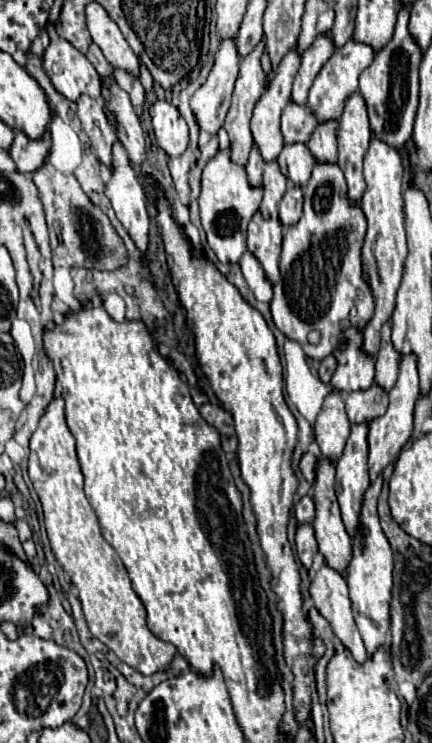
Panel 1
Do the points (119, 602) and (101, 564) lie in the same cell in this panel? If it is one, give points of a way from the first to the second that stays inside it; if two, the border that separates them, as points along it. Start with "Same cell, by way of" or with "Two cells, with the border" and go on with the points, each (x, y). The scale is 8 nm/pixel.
Same cell, by way of (107, 593)

